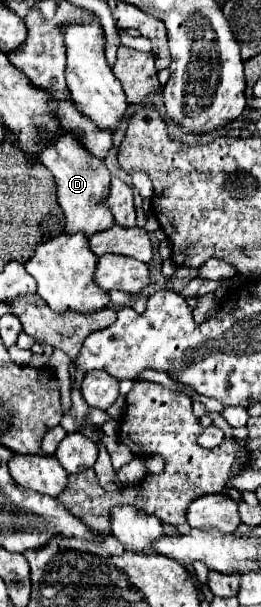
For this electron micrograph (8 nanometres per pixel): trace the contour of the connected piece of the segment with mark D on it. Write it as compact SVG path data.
M55 134L45 142L41 152L37 154L37 160L47 166L57 182L57 196L59 204L65 212L67 224L65 232L85 232L87 236L107 230L115 224L113 212L107 206L107 196L109 196L109 170L103 160L93 156L83 144L77 142L75 136L67 134Z

